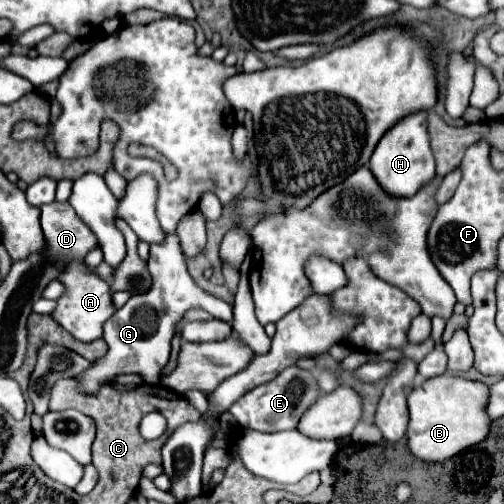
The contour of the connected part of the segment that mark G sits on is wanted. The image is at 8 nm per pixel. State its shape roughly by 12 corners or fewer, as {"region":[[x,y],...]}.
{"region":[[176,234],[150,246],[150,288],[104,324],[108,354],[76,376],[96,394],[120,374],[160,380],[192,308],[232,322],[194,284]]}

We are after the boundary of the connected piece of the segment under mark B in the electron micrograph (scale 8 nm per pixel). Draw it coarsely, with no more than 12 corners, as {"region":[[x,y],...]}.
{"region":[[452,374],[408,396],[410,452],[446,462],[482,442],[486,384]]}

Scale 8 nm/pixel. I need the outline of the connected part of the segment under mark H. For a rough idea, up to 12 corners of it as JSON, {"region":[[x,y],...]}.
{"region":[[426,112],[380,138],[368,166],[392,198],[430,184]]}

